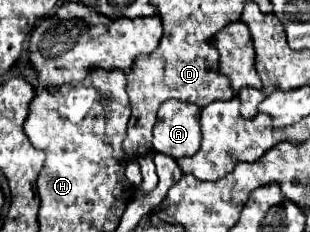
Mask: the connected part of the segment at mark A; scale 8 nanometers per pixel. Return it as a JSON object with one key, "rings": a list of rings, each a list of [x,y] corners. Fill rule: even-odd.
{"rings":[[[167,100],[159,106],[153,146],[155,152],[183,158],[193,156],[199,150],[201,130],[199,130],[201,108],[189,102]]]}

